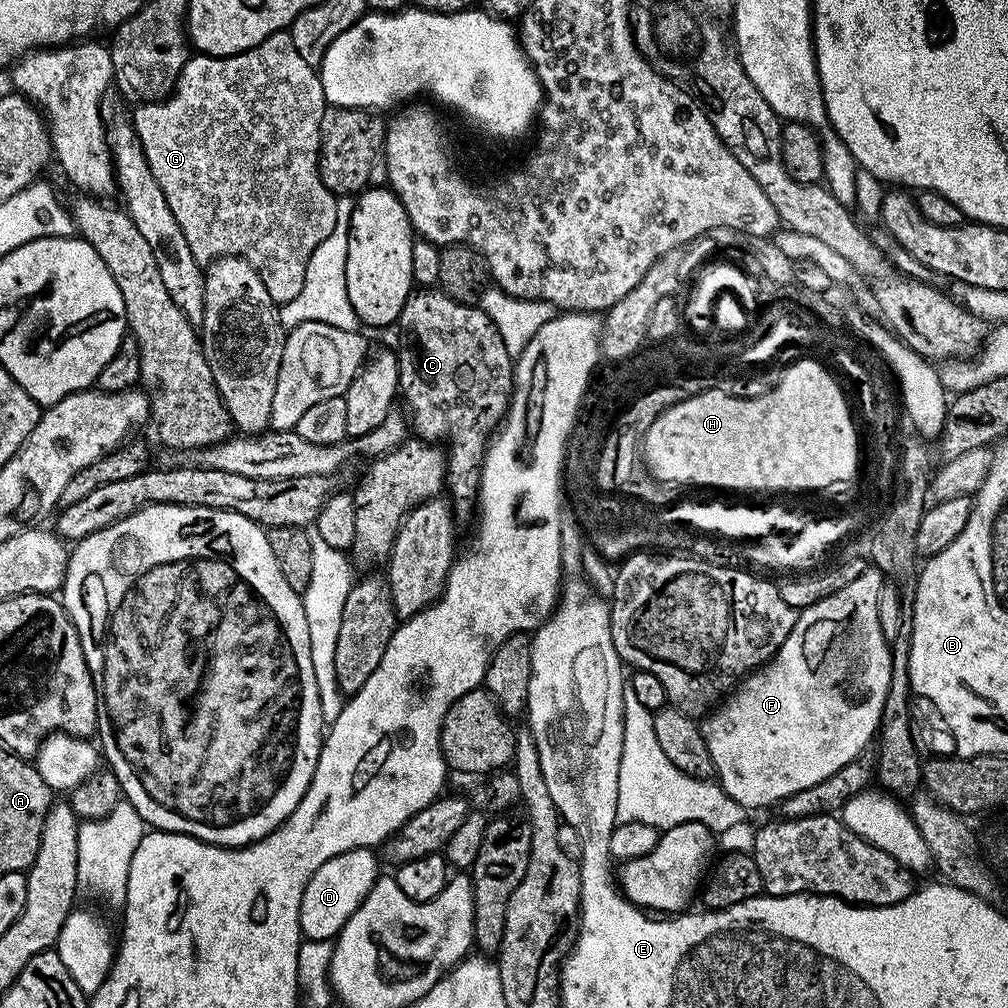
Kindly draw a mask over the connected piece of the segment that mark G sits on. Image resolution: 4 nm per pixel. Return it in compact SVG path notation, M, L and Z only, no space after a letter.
M282 31L275 32L258 46L233 56L189 55L180 77L176 79L171 96L133 107L130 113L138 142L150 166L150 174L154 174L158 186L162 186L162 194L166 194L166 202L170 205L178 226L182 226L182 234L186 234L186 242L197 262L201 266L207 266L223 256L242 257L250 262L250 266L254 266L254 270L262 278L262 286L266 286L270 298L278 306L290 302L290 298L298 298L298 293L302 291L302 282L306 282L306 266L310 262L310 254L314 254L314 250L318 250L318 242L323 242L330 230L334 230L334 222L338 218L337 197L330 190L326 190L320 177L320 123L325 107L319 71L302 59L302 54L294 50L291 35Z

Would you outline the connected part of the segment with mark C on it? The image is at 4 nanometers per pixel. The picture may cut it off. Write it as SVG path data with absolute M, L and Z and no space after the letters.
M436 286L417 287L413 291L402 306L399 328L399 395L408 403L411 431L429 442L445 440L448 443L444 482L446 492L449 492L450 507L457 517L468 516L471 512L473 515L480 494L480 467L484 465L484 451L502 423L498 418L498 410L502 410L503 415L507 414L508 404L512 400L514 358L506 350L506 342L502 342L498 326L494 326L492 319L481 308L458 302Z

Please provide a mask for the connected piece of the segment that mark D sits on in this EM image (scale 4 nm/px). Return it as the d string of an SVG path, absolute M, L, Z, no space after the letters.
M355 848L346 854L338 854L330 858L330 862L322 862L318 870L314 870L314 878L306 882L306 894L302 894L302 906L300 907L300 935L304 940L332 940L339 936L340 932L350 922L354 910L362 906L366 894L374 886L377 876L381 875L382 868L376 865L377 853L370 848Z

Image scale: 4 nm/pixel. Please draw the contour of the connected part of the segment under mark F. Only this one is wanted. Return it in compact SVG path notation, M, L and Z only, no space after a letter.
M869 566L862 575L854 578L854 582L850 582L850 586L842 586L842 590L830 594L830 598L822 598L822 602L803 609L797 615L794 630L790 630L786 642L782 642L775 657L767 664L761 664L756 671L749 672L711 712L703 717L702 731L706 750L710 750L715 779L724 792L730 794L730 798L734 798L734 802L741 804L745 810L764 808L767 804L779 805L780 801L787 796L796 795L800 790L806 790L807 787L830 778L836 771L840 771L844 764L854 760L861 749L867 749L870 744L868 739L871 736L873 739L877 735L882 706L886 702L886 690L890 686L890 666L892 665L890 641L882 638L882 630L878 622L878 590L881 583L882 577L879 570Z

